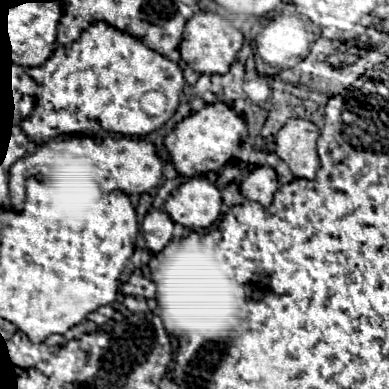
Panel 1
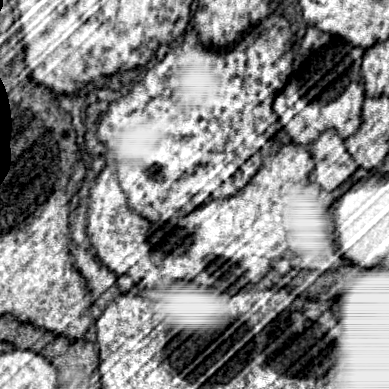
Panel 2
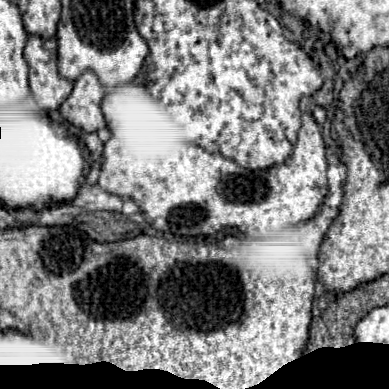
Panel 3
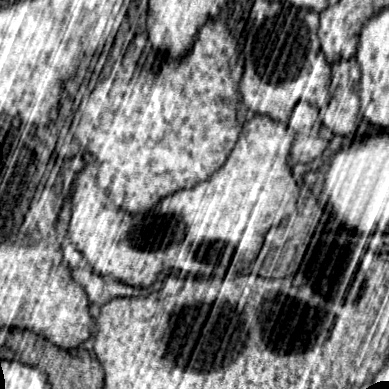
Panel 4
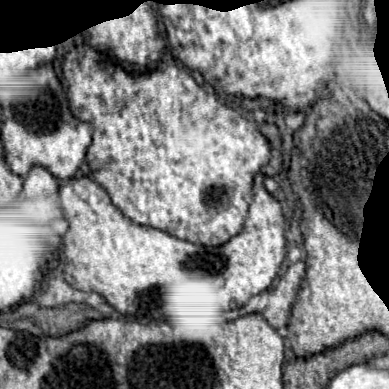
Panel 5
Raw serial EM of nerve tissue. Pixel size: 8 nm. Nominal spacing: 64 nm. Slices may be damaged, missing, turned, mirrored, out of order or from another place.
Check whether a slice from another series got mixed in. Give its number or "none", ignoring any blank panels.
1

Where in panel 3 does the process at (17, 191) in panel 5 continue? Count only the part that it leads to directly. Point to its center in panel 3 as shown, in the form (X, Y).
(50, 89)

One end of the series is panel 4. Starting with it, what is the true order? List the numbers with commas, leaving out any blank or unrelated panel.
4, 3, 2, 5

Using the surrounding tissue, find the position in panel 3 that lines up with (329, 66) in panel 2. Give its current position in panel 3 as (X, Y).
(94, 9)

